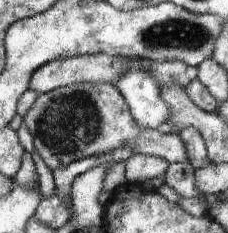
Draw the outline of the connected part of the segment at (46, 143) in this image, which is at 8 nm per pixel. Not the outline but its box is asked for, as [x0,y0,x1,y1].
[24,84,189,170]

